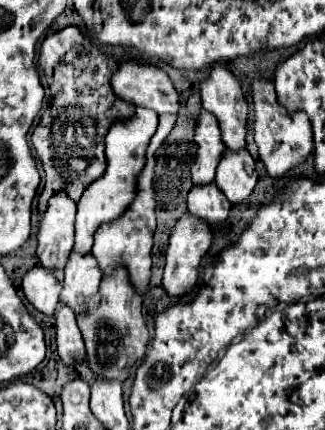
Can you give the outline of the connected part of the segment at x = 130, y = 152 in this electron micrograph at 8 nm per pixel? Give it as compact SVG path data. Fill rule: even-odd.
M136 107L134 115L128 119L120 119L114 127L110 127L106 135L106 171L96 181L92 181L82 193L76 213L76 249L90 251L94 243L94 231L102 223L110 223L118 219L132 199L136 197L136 179L140 169L144 167L146 147L158 127L158 115L152 109Z

